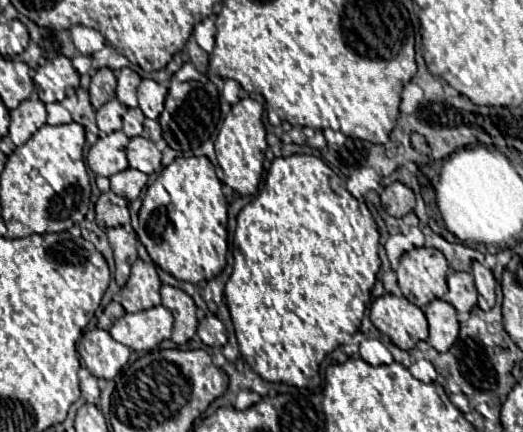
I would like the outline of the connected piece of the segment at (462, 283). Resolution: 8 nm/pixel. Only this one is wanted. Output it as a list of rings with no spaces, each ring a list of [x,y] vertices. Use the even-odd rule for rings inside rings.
[[[449,272],[447,276],[447,296],[443,296],[445,302],[453,304],[459,312],[469,312],[477,304],[477,288],[473,282],[473,276],[467,272]]]

